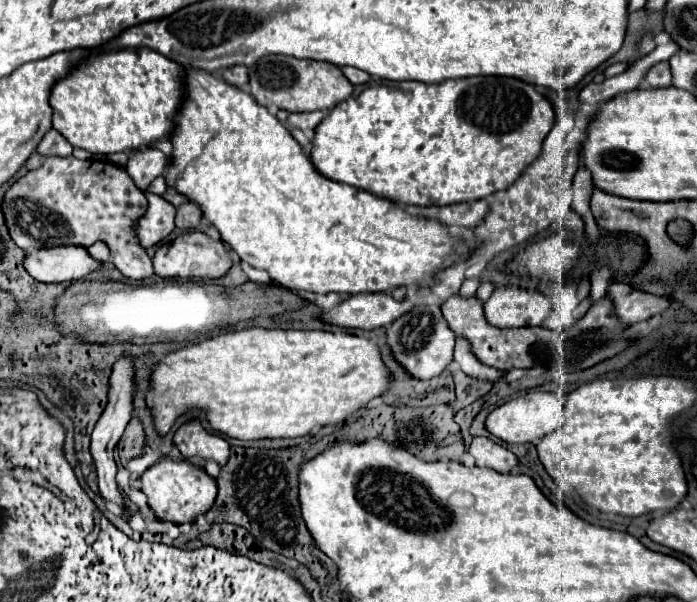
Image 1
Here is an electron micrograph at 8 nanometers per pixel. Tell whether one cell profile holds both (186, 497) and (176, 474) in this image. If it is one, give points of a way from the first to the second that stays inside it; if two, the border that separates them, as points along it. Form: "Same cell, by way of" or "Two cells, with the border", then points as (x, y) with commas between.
Same cell, by way of (187, 493)

